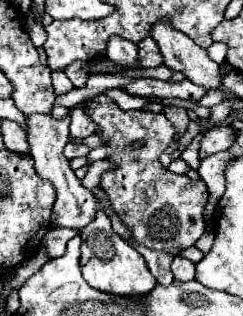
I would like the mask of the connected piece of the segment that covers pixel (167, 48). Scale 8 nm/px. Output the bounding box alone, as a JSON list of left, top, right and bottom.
[152,22,224,90]

